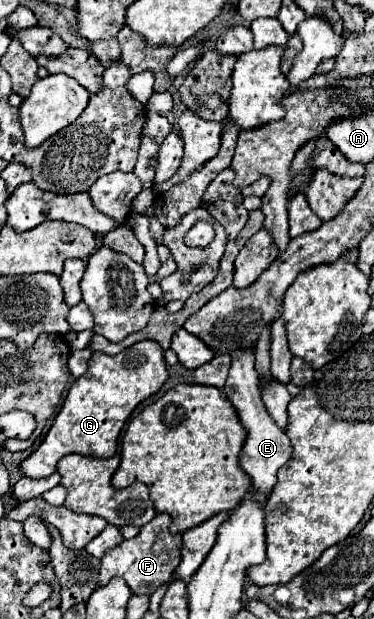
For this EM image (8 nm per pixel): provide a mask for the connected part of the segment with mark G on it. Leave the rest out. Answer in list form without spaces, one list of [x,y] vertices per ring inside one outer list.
[[[141,341],[117,355],[93,353],[89,359],[89,369],[83,377],[79,377],[69,389],[65,403],[51,425],[47,437],[39,445],[31,457],[27,457],[21,467],[27,477],[49,477],[55,473],[61,457],[69,453],[79,453],[95,459],[109,459],[117,453],[119,433],[135,411],[135,407],[155,395],[169,373],[165,373],[163,349],[157,341]]]

